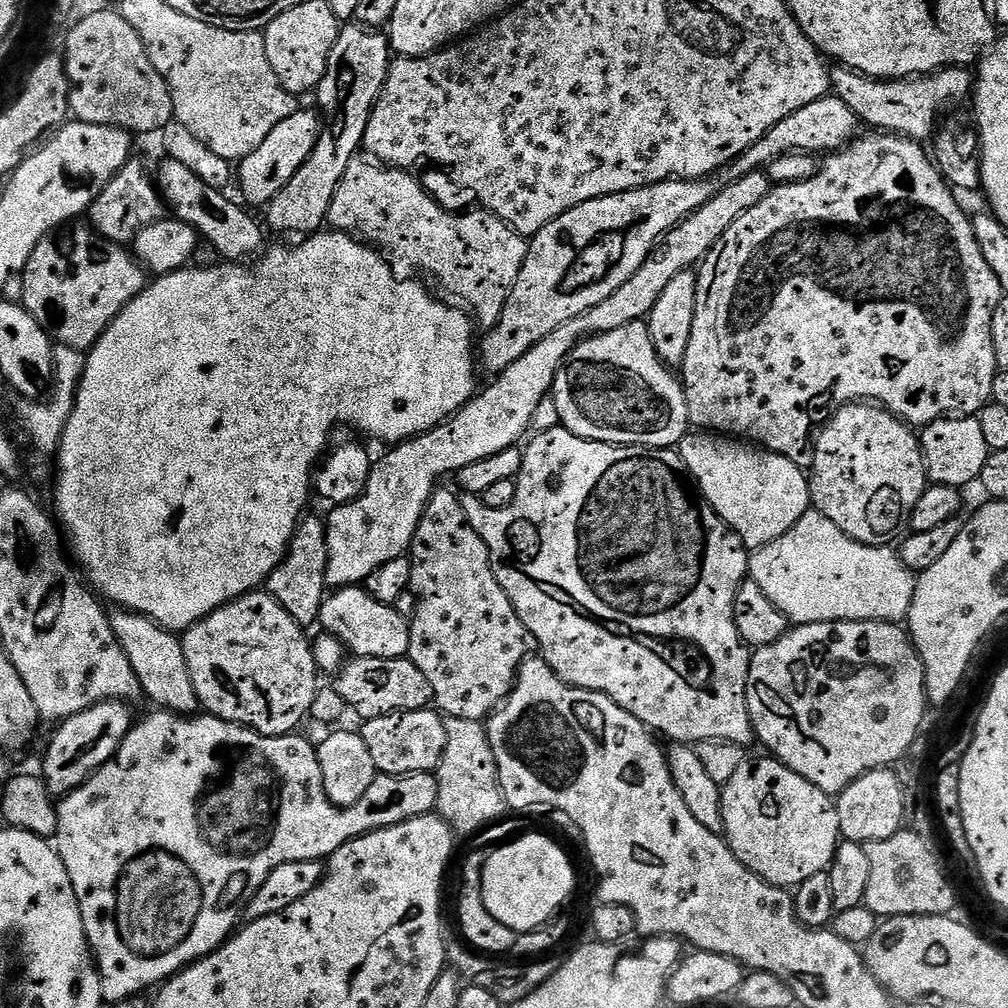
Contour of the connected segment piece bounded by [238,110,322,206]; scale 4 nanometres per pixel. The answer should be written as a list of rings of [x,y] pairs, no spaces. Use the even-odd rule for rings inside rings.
[[[315,111],[312,112],[292,112],[290,118],[278,122],[278,126],[270,130],[266,142],[262,142],[262,146],[258,146],[254,154],[239,161],[240,192],[244,195],[245,205],[266,206],[276,197],[278,190],[282,190],[282,186],[286,186],[286,182],[290,182],[290,178],[298,174],[298,166],[302,166],[302,162],[306,162],[306,158],[310,156],[310,150],[314,150],[314,142],[318,142],[322,127],[321,117]]]

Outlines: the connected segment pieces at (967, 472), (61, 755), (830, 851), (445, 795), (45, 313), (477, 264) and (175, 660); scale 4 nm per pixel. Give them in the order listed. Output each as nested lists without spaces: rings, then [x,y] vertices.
[[[975,415],[945,416],[942,420],[926,425],[919,433],[919,438],[931,483],[964,490],[967,484],[975,485],[979,481],[982,466],[986,466],[990,451],[980,421]]]
[[[104,700],[90,706],[90,710],[82,710],[82,714],[74,714],[57,727],[60,729],[53,734],[44,752],[42,771],[43,782],[53,797],[63,798],[81,788],[103,764],[114,758],[134,723],[134,715],[128,708],[131,707],[123,700]]]
[[[767,758],[768,760],[752,760],[745,759],[742,766],[738,766],[734,778],[730,778],[730,782],[722,785],[720,793],[720,801],[722,802],[722,818],[724,819],[723,837],[728,842],[728,848],[747,868],[754,874],[758,874],[768,884],[773,884],[776,888],[785,890],[795,889],[802,882],[806,882],[806,878],[814,878],[814,874],[819,872],[827,872],[828,867],[832,864],[832,859],[836,853],[837,846],[840,845],[842,839],[840,827],[838,826],[838,810],[836,809],[836,801],[833,797],[825,794],[822,790],[818,790],[818,786],[814,786],[814,782],[806,782],[806,778],[802,778],[802,774],[794,774],[794,770],[790,770],[783,762],[775,758]]]
[[[450,716],[445,719],[444,725],[446,750],[434,773],[438,782],[435,811],[447,824],[452,825],[453,833],[461,837],[472,836],[483,824],[498,819],[506,812],[494,750],[490,746],[487,727],[481,721]]]
[[[76,222],[44,236],[34,246],[22,273],[22,303],[56,344],[87,353],[121,310],[146,287],[144,276],[145,269],[127,247],[105,240],[87,223]]]
[[[358,154],[350,162],[342,182],[338,182],[327,223],[335,231],[355,234],[361,241],[385,253],[393,252],[394,255],[409,260],[414,267],[429,272],[450,295],[461,300],[457,301],[471,313],[479,327],[481,324],[484,330],[495,328],[506,306],[506,298],[510,298],[510,290],[514,282],[518,282],[518,274],[522,274],[522,262],[528,253],[528,240],[493,212],[444,212],[443,206],[412,176],[415,175],[411,171],[389,168]]]
[[[116,610],[111,613],[112,629],[122,646],[126,650],[126,658],[130,658],[130,666],[134,666],[134,674],[138,674],[140,691],[145,697],[156,703],[157,709],[175,712],[177,716],[195,716],[201,711],[200,699],[196,696],[194,682],[190,682],[190,670],[186,666],[186,654],[181,637],[177,633],[161,628],[149,616],[139,616],[136,612]]]

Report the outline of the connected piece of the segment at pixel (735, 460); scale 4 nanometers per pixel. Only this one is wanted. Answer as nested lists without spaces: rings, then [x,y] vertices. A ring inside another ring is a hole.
[[[703,430],[693,431],[684,437],[678,445],[680,457],[686,462],[690,474],[700,485],[700,492],[717,514],[724,519],[725,525],[732,528],[742,538],[745,548],[755,550],[774,542],[774,538],[782,538],[802,518],[802,514],[810,511],[812,495],[808,489],[808,476],[805,469],[798,467],[790,458],[782,458],[778,454],[749,446],[736,438],[729,438]]]

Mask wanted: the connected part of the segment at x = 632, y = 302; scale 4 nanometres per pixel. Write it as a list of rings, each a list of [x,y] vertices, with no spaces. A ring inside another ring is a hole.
[[[764,170],[751,172],[734,182],[723,185],[714,194],[714,198],[710,198],[710,202],[706,202],[706,206],[694,210],[694,214],[690,214],[681,224],[674,226],[674,230],[670,230],[664,235],[659,244],[652,249],[646,262],[642,262],[642,266],[638,266],[634,278],[630,278],[630,282],[626,282],[626,286],[618,286],[618,290],[614,290],[614,294],[610,294],[610,298],[598,302],[598,306],[586,310],[586,314],[578,314],[578,318],[574,318],[570,322],[558,326],[550,334],[546,334],[546,338],[542,338],[542,342],[538,342],[533,348],[526,350],[526,354],[522,358],[518,358],[518,362],[506,366],[506,370],[498,373],[493,379],[496,381],[485,392],[483,389],[479,394],[473,396],[449,420],[443,420],[438,427],[433,428],[430,432],[424,432],[420,436],[415,436],[413,440],[406,440],[389,447],[388,453],[380,461],[377,459],[373,463],[369,481],[366,482],[361,496],[356,500],[349,501],[348,504],[335,505],[331,509],[333,512],[326,516],[328,525],[326,582],[328,588],[335,590],[363,585],[364,580],[370,578],[370,574],[374,574],[374,570],[378,570],[378,566],[382,566],[382,562],[394,562],[394,558],[405,555],[412,547],[412,539],[418,530],[418,522],[422,522],[422,514],[426,510],[430,498],[443,481],[440,479],[450,475],[451,472],[452,475],[458,474],[466,466],[471,466],[473,462],[482,462],[482,458],[490,458],[490,454],[498,454],[507,448],[517,447],[521,443],[519,440],[527,434],[528,428],[530,432],[533,427],[538,406],[543,400],[549,399],[552,383],[556,380],[558,370],[575,350],[576,345],[580,341],[588,339],[589,336],[597,336],[599,332],[618,330],[635,320],[644,320],[650,314],[650,310],[654,310],[654,302],[658,302],[658,298],[662,298],[662,290],[666,290],[666,285],[674,278],[678,278],[678,274],[695,269],[718,242],[718,238],[722,238],[722,234],[726,234],[726,230],[730,230],[730,226],[734,226],[734,222],[738,218],[742,218],[742,214],[746,214],[746,210],[758,206],[758,202],[762,202],[762,198],[766,198],[769,187],[768,173]]]

